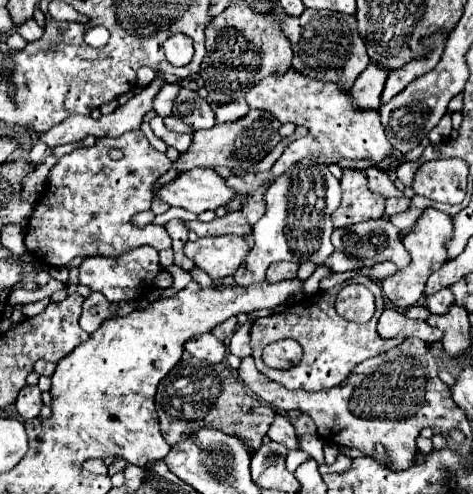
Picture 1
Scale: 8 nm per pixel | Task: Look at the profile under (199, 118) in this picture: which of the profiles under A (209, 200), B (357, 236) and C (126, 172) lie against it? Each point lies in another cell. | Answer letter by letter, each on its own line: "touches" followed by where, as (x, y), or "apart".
A: apart
B: apart
C: apart

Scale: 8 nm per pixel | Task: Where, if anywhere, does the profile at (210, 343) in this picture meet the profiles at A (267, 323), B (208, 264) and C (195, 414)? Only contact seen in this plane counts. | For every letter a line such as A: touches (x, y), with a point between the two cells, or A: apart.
A: apart
B: apart
C: touches (205, 360)

